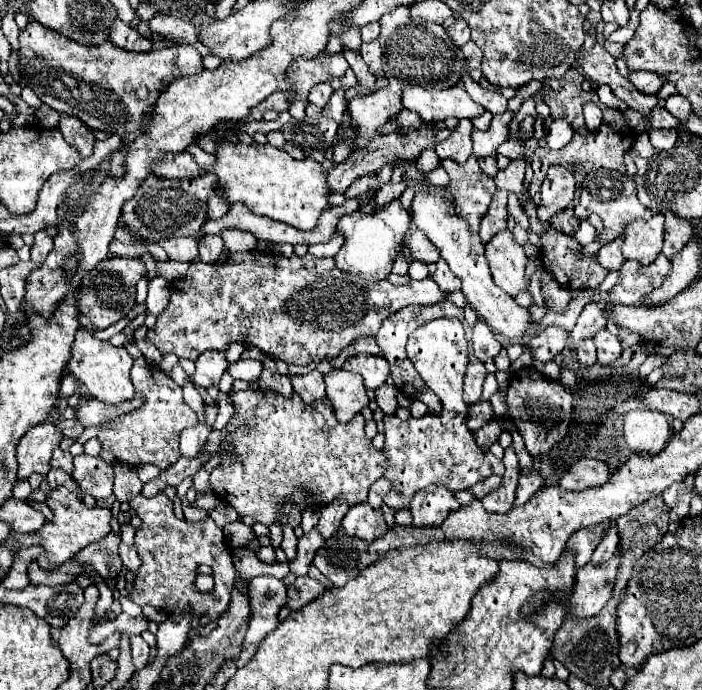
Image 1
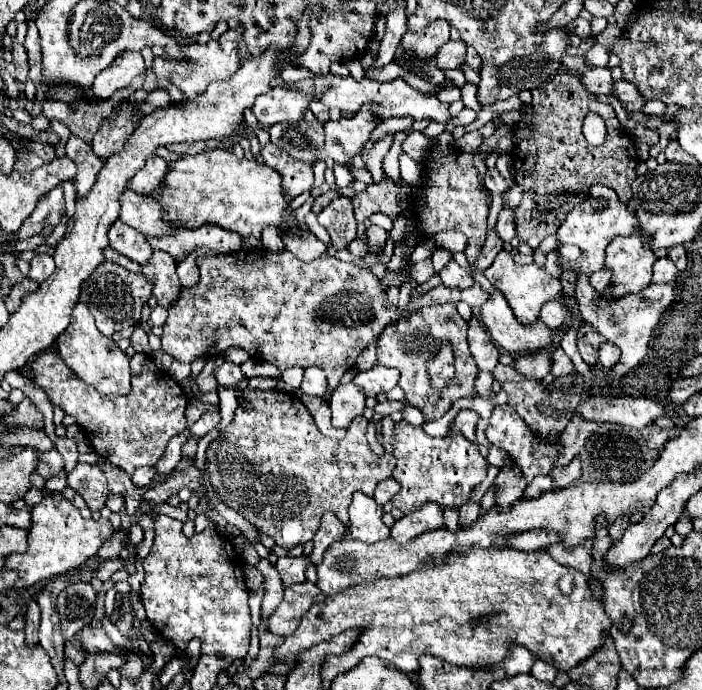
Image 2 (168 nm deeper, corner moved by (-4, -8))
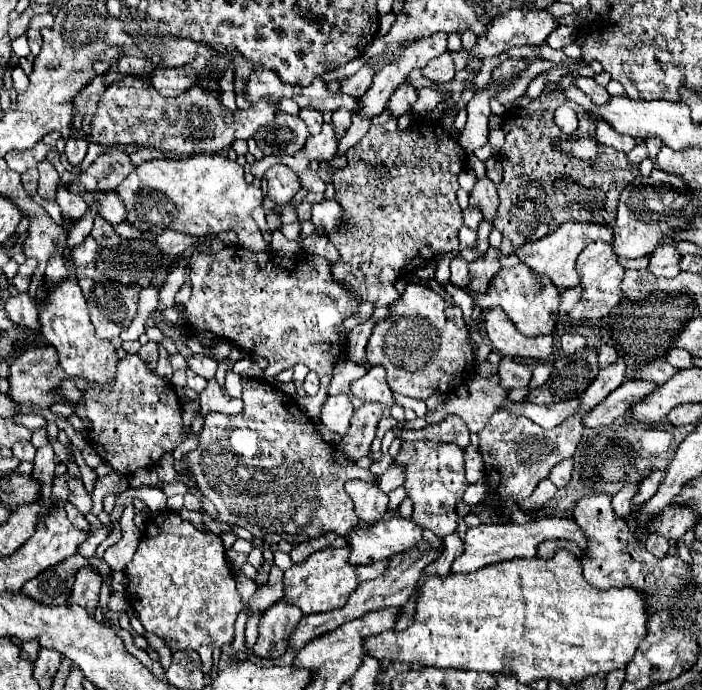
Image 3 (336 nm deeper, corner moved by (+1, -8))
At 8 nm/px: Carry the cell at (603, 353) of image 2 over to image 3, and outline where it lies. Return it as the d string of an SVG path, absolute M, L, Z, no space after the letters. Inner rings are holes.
M602 345L598 349L598 363L600 363L600 367L612 365L616 359L618 359L618 351L612 345Z

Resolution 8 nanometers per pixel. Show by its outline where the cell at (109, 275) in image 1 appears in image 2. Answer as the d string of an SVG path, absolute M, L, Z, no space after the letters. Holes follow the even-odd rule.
M101 263L99 269L95 269L87 279L85 285L81 285L81 297L79 301L85 303L89 307L89 311L93 313L95 321L97 321L97 329L111 337L135 323L139 323L141 319L141 309L147 303L147 299L151 297L151 287L153 283L145 279L143 273L131 273L115 263Z

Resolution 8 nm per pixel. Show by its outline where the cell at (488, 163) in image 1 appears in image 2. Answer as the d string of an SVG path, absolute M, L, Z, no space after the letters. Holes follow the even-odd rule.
M487 168L485 176L485 187L489 189L489 193L503 194L509 189L509 184L500 175L496 168Z

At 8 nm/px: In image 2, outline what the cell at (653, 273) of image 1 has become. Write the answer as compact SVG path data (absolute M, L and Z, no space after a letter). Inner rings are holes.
M669 257L659 258L652 267L652 279L654 283L671 283L679 275L675 263Z

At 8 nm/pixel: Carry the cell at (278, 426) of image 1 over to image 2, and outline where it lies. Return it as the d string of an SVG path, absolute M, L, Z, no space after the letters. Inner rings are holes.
M245 389L243 393L245 393L245 399L253 405L253 409L251 409L251 411L237 409L237 413L235 413L231 425L229 425L225 431L221 431L215 441L209 443L209 447L207 447L209 481L211 481L211 485L213 485L215 493L217 493L217 497L221 499L221 503L223 503L225 507L229 507L229 509L237 511L239 515L243 515L257 531L267 533L279 547L291 549L291 547L295 547L295 545L305 545L307 541L311 541L313 535L315 535L317 529L319 529L319 521L321 521L321 517L323 517L325 511L333 511L333 513L345 523L345 527L347 527L347 525L349 525L351 495L353 495L355 491L363 491L365 495L373 495L373 489L377 487L377 483L383 481L383 479L387 479L387 477L391 477L391 471L395 469L395 457L389 455L389 453L385 453L383 457L377 457L377 455L371 451L371 447L369 447L369 443L367 443L367 437L365 437L365 433L367 433L367 419L365 419L363 415L355 417L353 423L351 423L349 429L347 429L347 435L337 441L337 439L325 437L325 435L317 429L317 425L315 425L315 421L313 421L313 415L309 413L309 409L307 409L297 397L291 397L289 393L283 393L283 391L263 391L263 389Z

